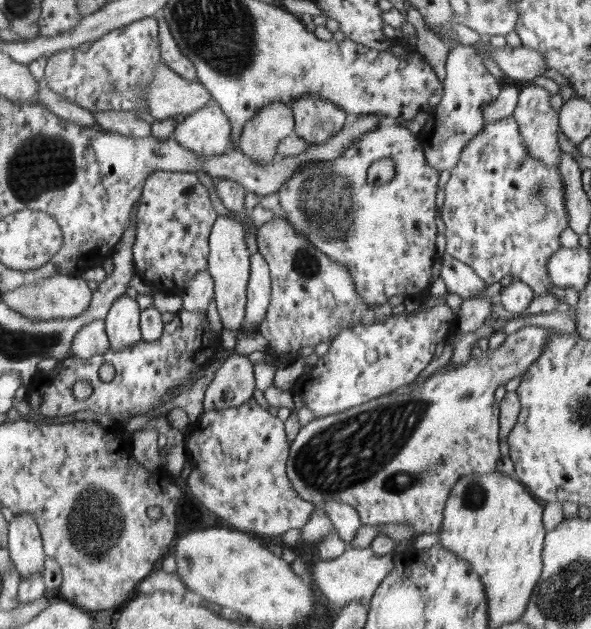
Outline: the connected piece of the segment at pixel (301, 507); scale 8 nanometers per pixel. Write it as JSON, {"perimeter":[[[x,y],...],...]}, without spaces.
{"perimeter":[[[253,397],[240,407],[204,411],[187,433],[184,444],[192,464],[187,479],[189,493],[218,519],[228,523],[232,530],[253,535],[282,535],[288,529],[302,529],[310,521],[316,505],[301,497],[291,478],[286,477],[286,461],[290,457],[291,444],[286,441],[284,422],[263,409]]]}

